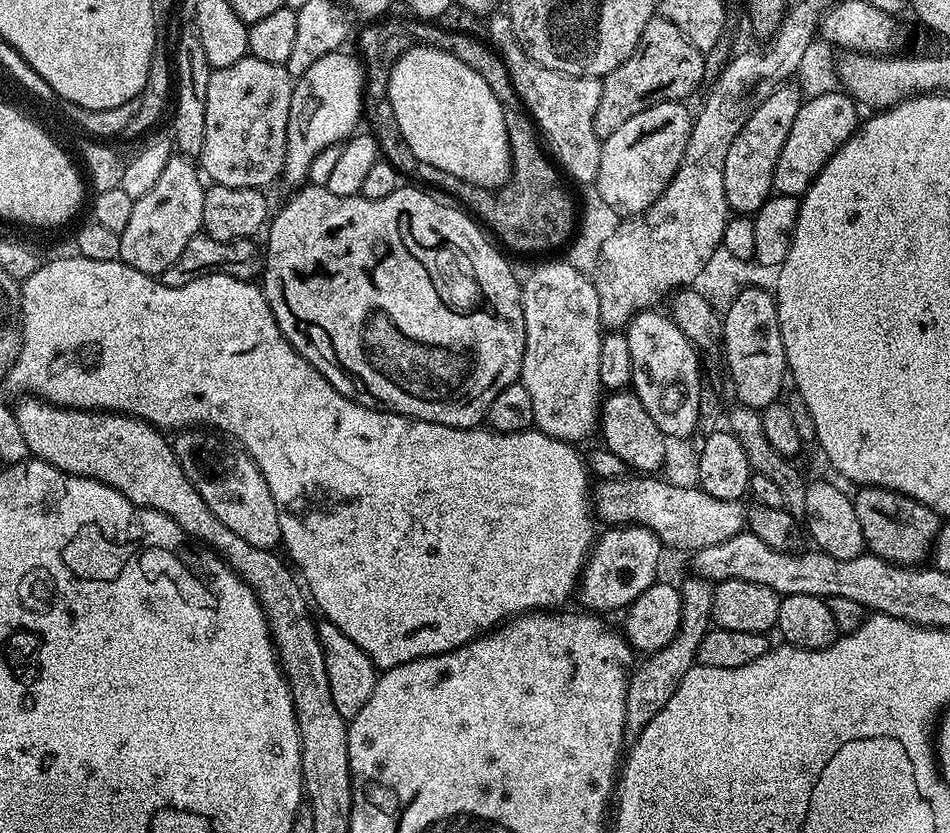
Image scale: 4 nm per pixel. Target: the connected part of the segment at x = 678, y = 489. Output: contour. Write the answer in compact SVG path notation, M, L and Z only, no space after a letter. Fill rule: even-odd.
M625 474L619 480L600 480L597 485L594 512L605 525L641 524L657 536L665 549L694 554L706 546L718 546L718 542L726 542L746 528L746 508L741 501L710 498L698 486L674 486L652 474Z

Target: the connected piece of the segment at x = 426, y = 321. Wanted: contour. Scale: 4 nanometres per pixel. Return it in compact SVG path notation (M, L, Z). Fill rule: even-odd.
M314 183L293 191L296 193L277 212L275 209L266 228L268 248L266 244L263 249L262 273L264 297L290 346L294 346L294 350L302 354L302 358L306 358L310 366L318 369L322 378L326 378L326 382L330 382L330 386L334 386L338 394L358 404L397 412L400 416L410 416L413 420L425 420L451 428L474 428L487 417L488 407L492 405L494 398L498 398L498 394L502 394L506 386L519 381L524 353L524 315L520 297L522 284L518 276L516 280L512 273L507 258L503 256L505 253L489 239L485 229L463 207L443 199L435 200L431 191L420 186L415 187L398 187L394 194L381 200L371 200L361 195L330 194L327 186Z

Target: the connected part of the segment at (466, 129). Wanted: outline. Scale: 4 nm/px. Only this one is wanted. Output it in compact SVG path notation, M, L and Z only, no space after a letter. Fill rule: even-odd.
M413 46L397 58L386 83L386 98L394 108L397 130L418 160L454 174L454 178L483 188L499 188L512 175L512 155L503 106L481 74L444 49Z

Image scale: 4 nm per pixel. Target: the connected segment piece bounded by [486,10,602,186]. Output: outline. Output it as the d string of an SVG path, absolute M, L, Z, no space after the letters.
M493 11L487 20L487 43L495 49L505 63L512 89L516 92L516 99L542 133L555 163L565 173L568 171L578 183L595 185L602 143L602 137L596 132L596 111L602 98L601 81L590 76L567 76L565 72L550 70L531 60L516 40L514 26L510 22L507 11Z

